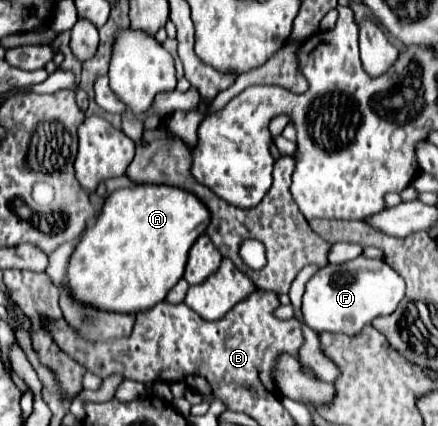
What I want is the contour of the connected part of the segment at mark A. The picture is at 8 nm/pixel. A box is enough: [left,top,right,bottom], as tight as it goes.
[65,185,207,313]

